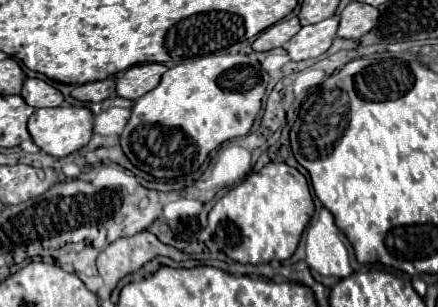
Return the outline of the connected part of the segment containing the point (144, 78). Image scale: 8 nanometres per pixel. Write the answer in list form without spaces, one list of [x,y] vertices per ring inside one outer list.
[[[162,63],[134,65],[134,67],[130,67],[130,69],[126,69],[124,73],[118,75],[116,93],[120,97],[124,97],[124,99],[136,101],[136,99],[146,95],[148,91],[152,91],[160,83],[166,69],[168,67],[162,65]]]

